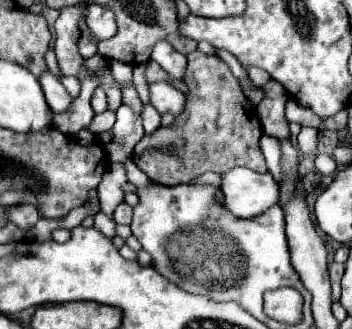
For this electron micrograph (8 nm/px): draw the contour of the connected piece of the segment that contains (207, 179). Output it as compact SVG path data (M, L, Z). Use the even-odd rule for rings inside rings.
M207 172L200 177L196 178L195 180L191 181L190 184L195 185L204 185L204 184L211 184L215 185L216 187L220 186L222 177L219 173L214 172Z

